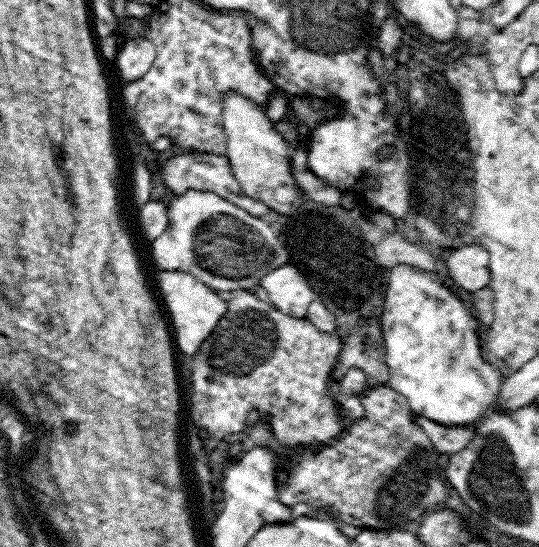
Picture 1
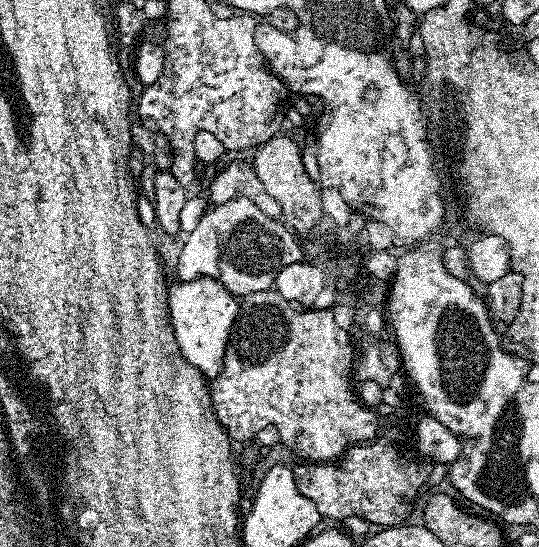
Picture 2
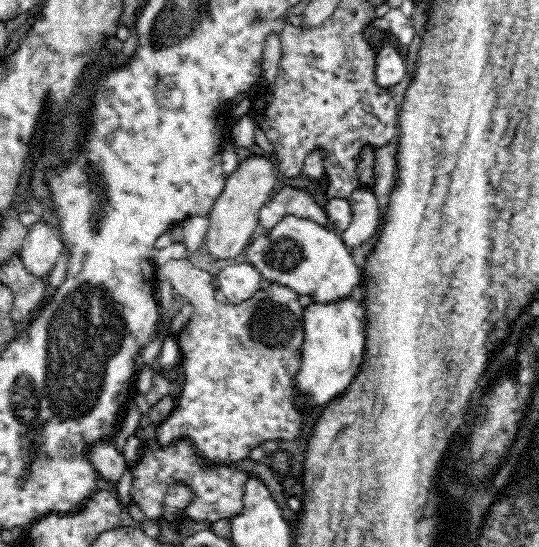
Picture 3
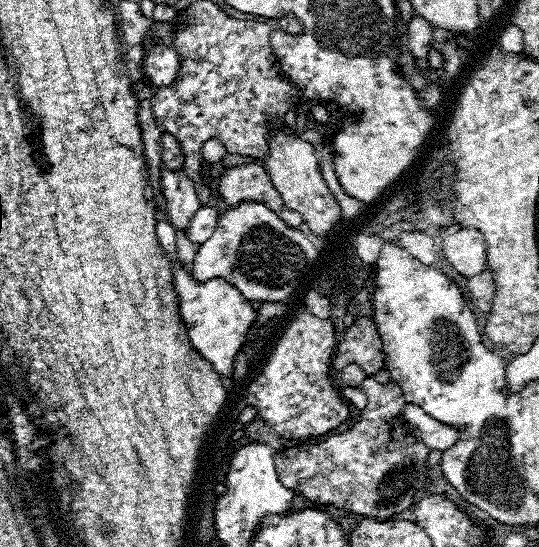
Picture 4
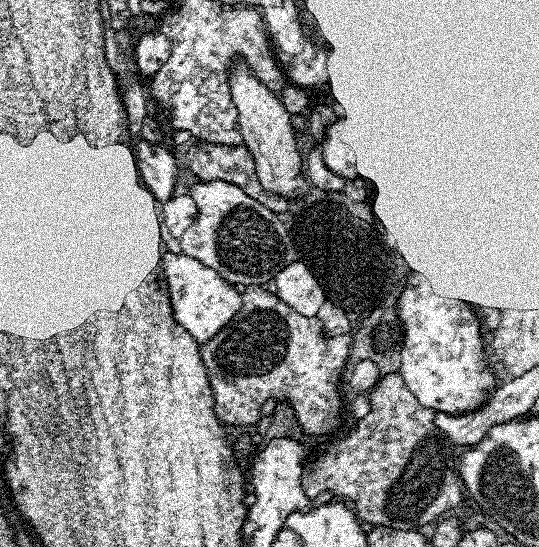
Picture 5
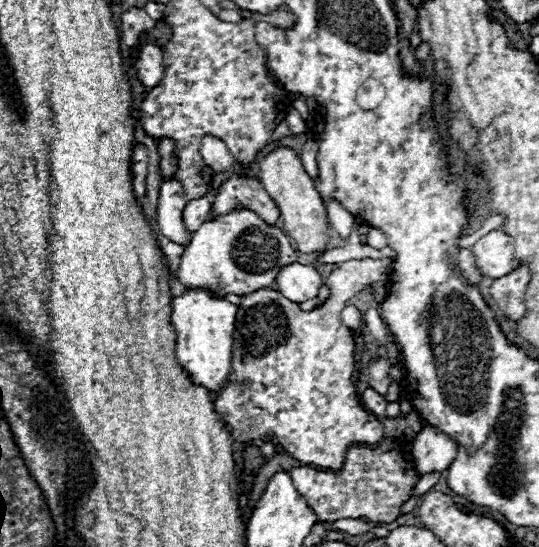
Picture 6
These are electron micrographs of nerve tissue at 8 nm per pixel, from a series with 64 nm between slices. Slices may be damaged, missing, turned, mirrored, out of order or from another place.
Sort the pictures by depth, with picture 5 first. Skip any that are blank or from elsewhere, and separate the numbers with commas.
5, 1, 4, 2, 6, 3

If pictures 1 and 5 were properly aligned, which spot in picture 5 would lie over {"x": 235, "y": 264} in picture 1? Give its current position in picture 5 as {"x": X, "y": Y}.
{"x": 252, "y": 261}

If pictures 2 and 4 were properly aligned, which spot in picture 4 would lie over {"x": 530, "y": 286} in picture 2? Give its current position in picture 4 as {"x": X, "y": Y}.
{"x": 514, "y": 277}

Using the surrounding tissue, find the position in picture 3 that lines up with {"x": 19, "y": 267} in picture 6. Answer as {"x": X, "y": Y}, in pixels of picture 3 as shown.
{"x": 519, "y": 267}

